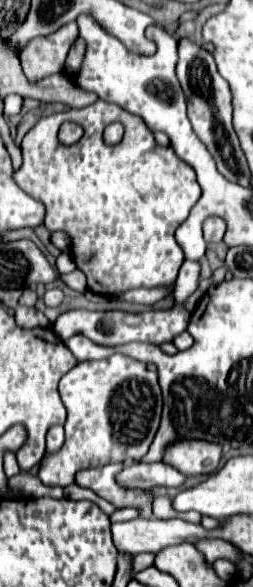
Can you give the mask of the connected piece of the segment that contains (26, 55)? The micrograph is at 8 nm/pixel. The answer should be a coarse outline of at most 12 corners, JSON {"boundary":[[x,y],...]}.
{"boundary":[[73,20],[51,36],[31,40],[21,52],[27,80],[63,72],[79,36]]}

